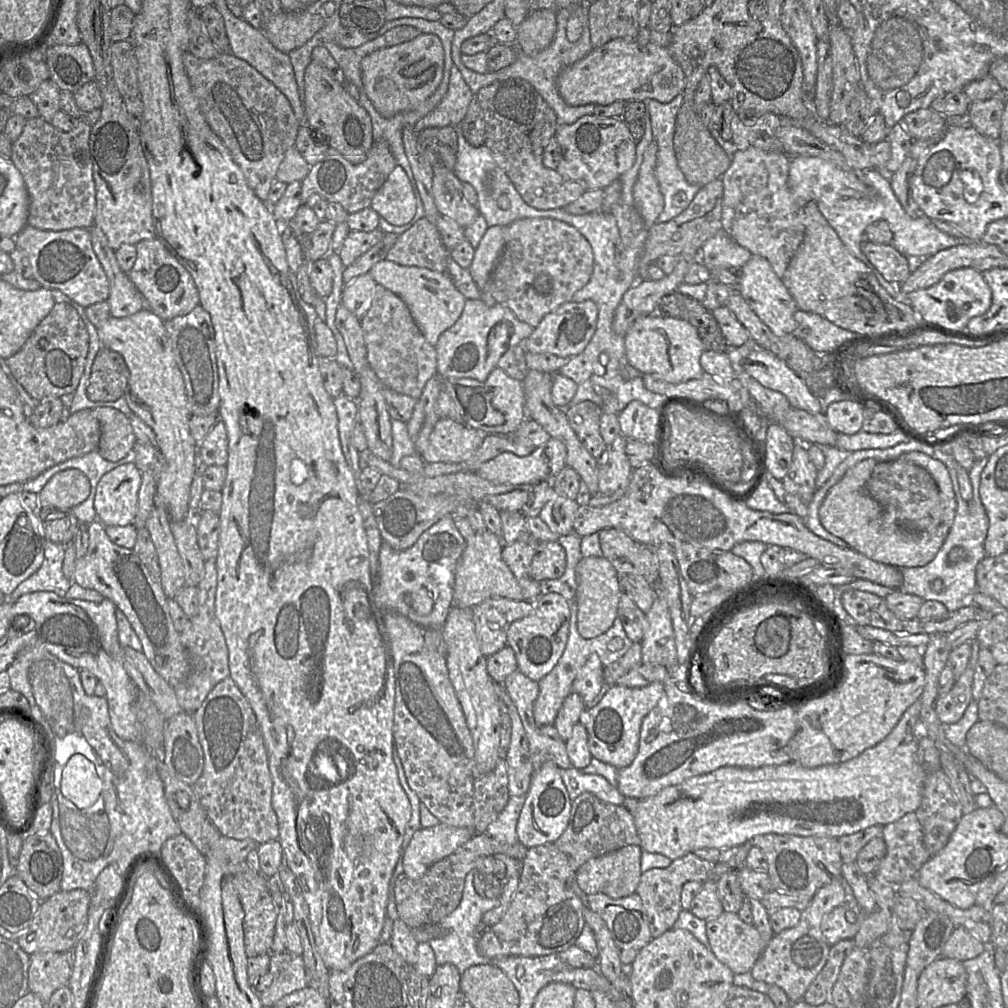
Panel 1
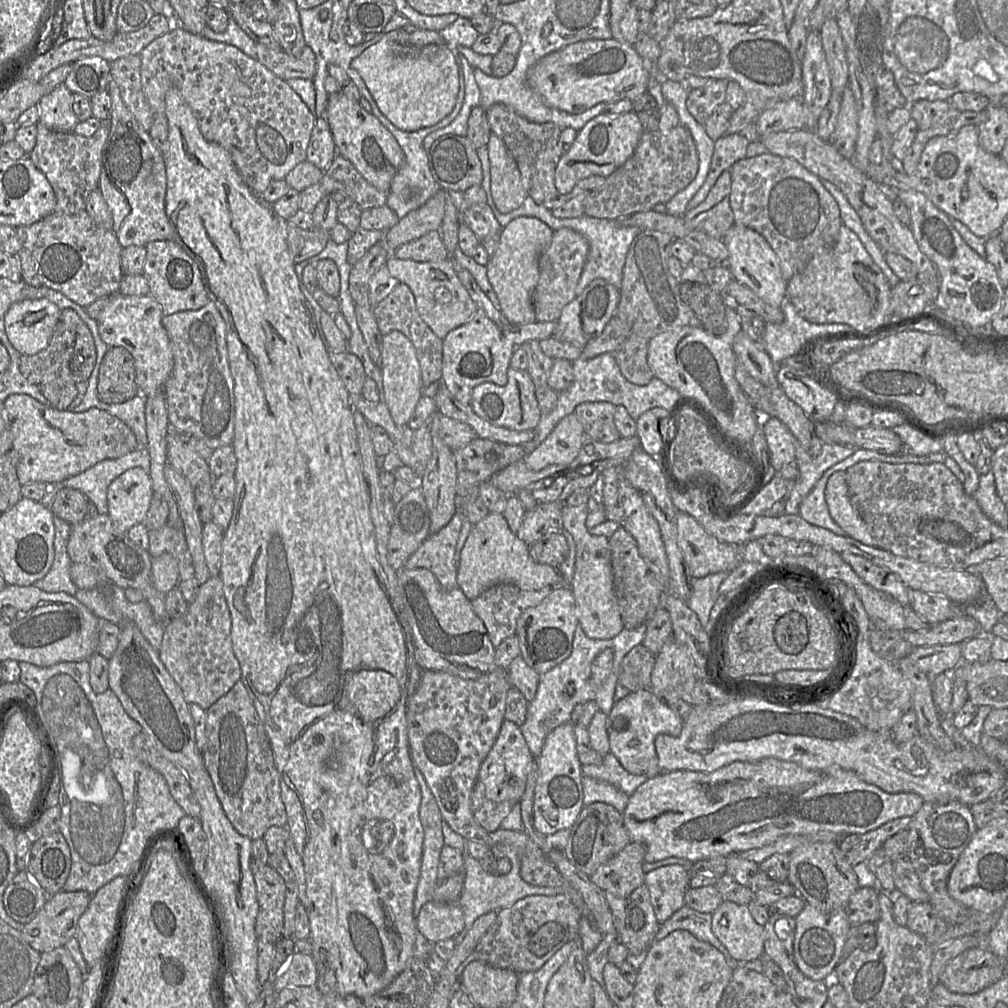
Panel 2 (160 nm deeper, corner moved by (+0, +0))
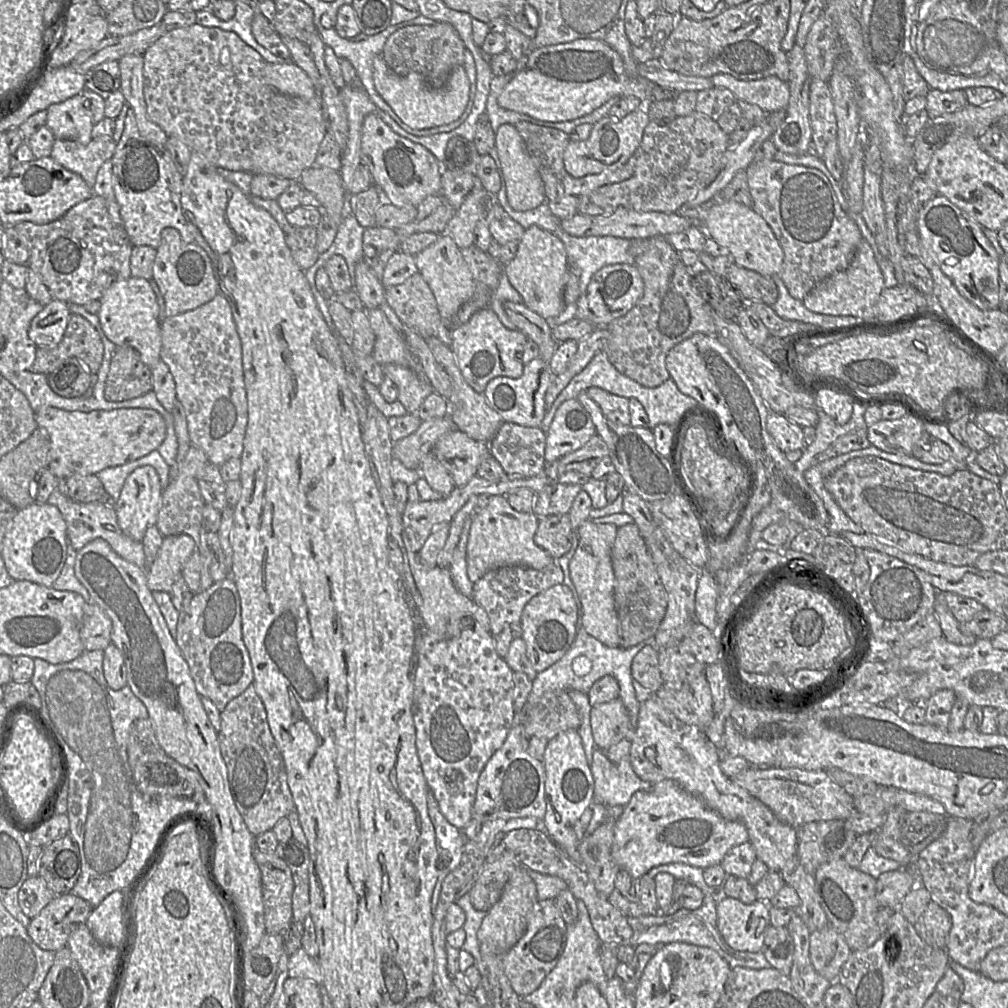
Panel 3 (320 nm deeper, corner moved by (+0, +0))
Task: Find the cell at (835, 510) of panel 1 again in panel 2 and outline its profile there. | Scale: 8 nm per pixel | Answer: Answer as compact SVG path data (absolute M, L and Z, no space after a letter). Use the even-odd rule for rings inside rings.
M836 471L826 484L825 501L831 518L846 535L868 546L876 547L864 520L850 501L846 483L846 471Z

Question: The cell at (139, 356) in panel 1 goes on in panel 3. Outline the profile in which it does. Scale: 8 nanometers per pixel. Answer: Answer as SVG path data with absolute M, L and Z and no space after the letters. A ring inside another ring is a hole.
M129 277L114 282L100 298L98 318L106 337L118 347L129 346L140 355L141 360L149 367L160 360L162 347L159 305L149 280Z

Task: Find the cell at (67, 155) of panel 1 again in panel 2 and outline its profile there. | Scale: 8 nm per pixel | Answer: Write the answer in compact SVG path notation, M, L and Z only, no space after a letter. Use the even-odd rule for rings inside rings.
M110 118L103 121L101 126L92 136L85 137L75 132L60 132L47 128L41 122L36 124L37 136L36 144L28 158L35 167L40 170L49 181L56 197L54 214L71 215L82 210L86 210L86 204L89 194L98 188L101 168L102 150L109 134Z

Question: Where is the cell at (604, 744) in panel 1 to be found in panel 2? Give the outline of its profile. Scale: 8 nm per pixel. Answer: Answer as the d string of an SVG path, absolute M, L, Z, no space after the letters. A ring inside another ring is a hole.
M650 689L630 692L616 701L607 715L606 730L610 753L628 772L652 778L662 773L654 744L656 736L659 734L678 736L682 727L683 719Z

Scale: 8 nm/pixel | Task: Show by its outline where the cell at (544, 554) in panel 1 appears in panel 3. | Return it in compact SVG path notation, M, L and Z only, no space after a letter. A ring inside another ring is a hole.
M568 513L545 516L539 518L534 542L554 560L557 560L570 550L572 533L573 529Z

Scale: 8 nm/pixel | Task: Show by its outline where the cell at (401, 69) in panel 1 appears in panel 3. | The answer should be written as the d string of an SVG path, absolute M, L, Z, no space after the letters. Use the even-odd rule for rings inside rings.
M382 52L373 59L373 82L378 94L395 114L413 129L427 129L449 124L461 117L469 101L470 82L463 65L452 71L445 85L432 87L418 72L396 74L387 66Z

